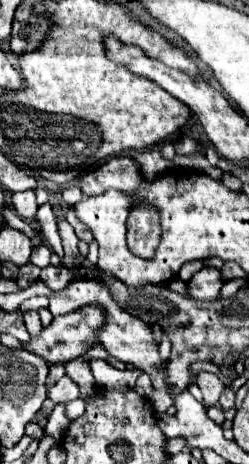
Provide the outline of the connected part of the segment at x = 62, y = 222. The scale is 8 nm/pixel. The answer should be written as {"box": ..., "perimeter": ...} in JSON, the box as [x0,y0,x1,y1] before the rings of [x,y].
{"box":[57,218,79,268],"perimeter":[[[57,218],[57,224],[59,224],[61,240],[63,240],[63,250],[65,250],[65,256],[61,258],[61,264],[65,268],[75,268],[77,266],[77,258],[79,258],[79,248],[77,248],[79,240],[77,240],[73,228],[69,226],[69,222],[65,218]]]}

